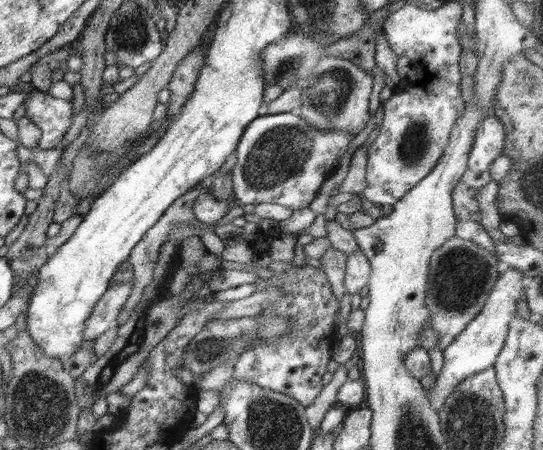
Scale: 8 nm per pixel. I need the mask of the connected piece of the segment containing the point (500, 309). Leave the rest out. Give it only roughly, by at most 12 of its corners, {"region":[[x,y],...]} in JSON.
{"region":[[507,269],[479,314],[443,351],[426,396],[438,410],[453,387],[494,366],[526,276]]}

